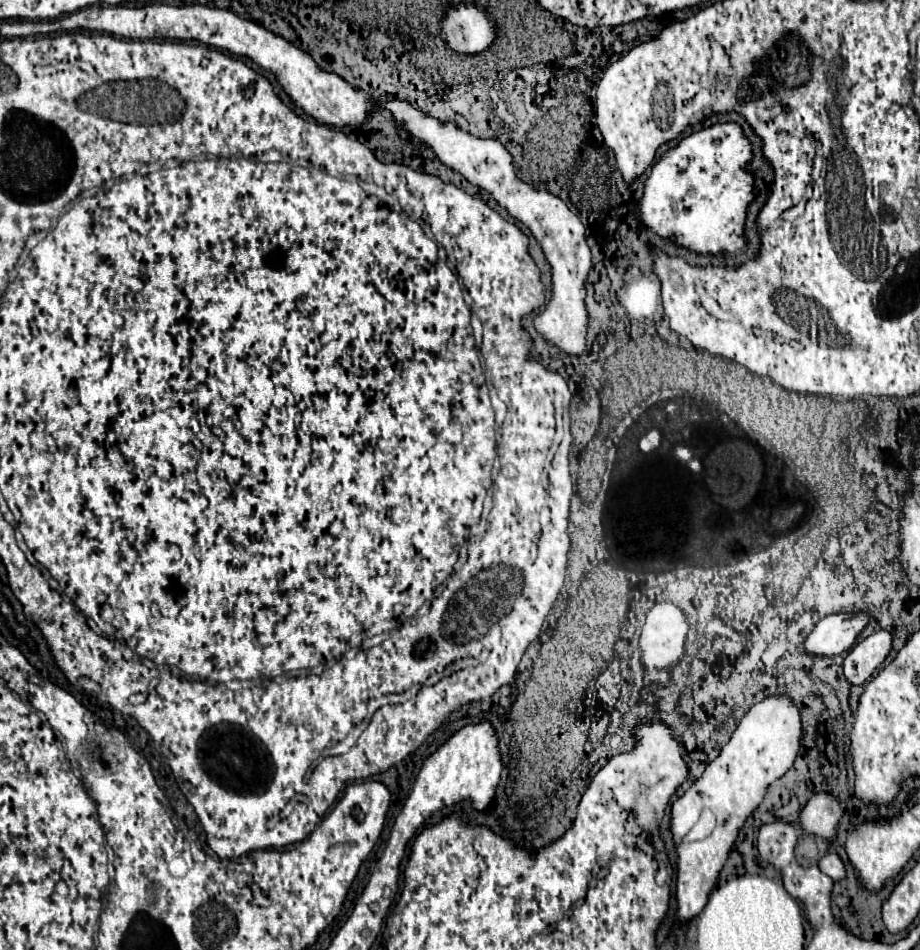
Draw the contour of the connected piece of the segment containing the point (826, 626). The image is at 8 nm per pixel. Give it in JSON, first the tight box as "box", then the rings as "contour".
{"box":[803,613,869,657],"contour":[[[835,613],[821,619],[805,637],[803,649],[811,657],[833,657],[851,649],[869,623],[865,613]]]}

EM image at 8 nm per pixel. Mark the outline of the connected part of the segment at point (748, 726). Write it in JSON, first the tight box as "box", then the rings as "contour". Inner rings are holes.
{"box":[669,695,801,927],"contour":[[[771,695],[761,703],[753,705],[749,713],[737,725],[729,743],[721,749],[721,753],[707,763],[703,775],[693,781],[693,785],[677,797],[671,805],[671,821],[669,829],[677,845],[677,913],[675,927],[683,927],[687,921],[697,917],[713,889],[717,875],[727,861],[727,855],[737,839],[737,833],[745,819],[755,811],[755,807],[763,801],[765,789],[793,765],[799,753],[801,739],[801,715],[791,699],[783,699],[779,695]],[[703,809],[711,809],[717,817],[717,825],[709,837],[703,841],[685,843],[683,837],[697,823]]]}

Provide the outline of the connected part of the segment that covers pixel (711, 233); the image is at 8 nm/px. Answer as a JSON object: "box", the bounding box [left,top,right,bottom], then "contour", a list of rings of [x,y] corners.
{"box":[637,123,753,253],"contour":[[[721,123],[699,133],[693,133],[679,141],[679,145],[667,151],[659,161],[655,161],[651,175],[647,179],[643,197],[639,201],[637,219],[641,225],[651,227],[657,235],[665,239],[675,239],[697,253],[743,253],[743,221],[747,205],[753,201],[753,177],[743,169],[751,161],[751,145],[745,139],[737,123]]]}

